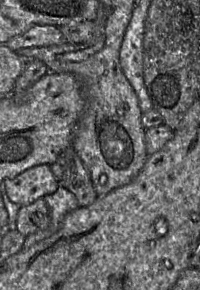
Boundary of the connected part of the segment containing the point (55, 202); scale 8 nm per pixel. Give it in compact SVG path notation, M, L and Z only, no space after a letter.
M59 185L54 193L45 195L42 198L50 208L50 224L45 230L26 236L23 248L30 247L51 236L59 229L66 214L79 207L75 195L62 185Z

